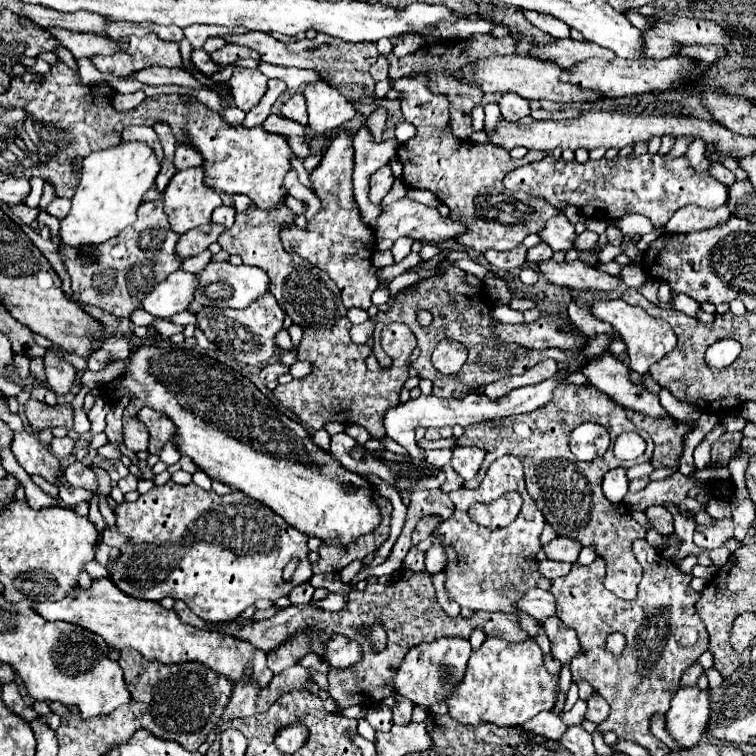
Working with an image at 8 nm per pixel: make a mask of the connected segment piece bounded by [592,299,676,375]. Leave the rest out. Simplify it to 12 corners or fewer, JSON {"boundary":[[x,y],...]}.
{"boundary":[[622,299],[596,301],[628,347],[628,365],[646,375],[676,347],[664,319]]}

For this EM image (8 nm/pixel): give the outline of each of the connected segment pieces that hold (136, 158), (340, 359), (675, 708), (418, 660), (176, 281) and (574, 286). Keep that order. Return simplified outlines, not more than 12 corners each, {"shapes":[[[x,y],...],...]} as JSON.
{"shapes":[[[144,143],[90,153],[60,221],[80,249],[136,221],[160,163]],[[348,317],[304,327],[296,355],[312,373],[274,397],[314,431],[338,421],[386,437],[416,337],[384,327],[392,365],[370,371]],[[680,687],[666,731],[688,749],[708,725],[708,691]],[[470,641],[412,647],[396,693],[426,709],[464,677]],[[178,269],[144,297],[142,307],[170,319],[194,299],[196,275]],[[582,261],[538,263],[548,283],[574,293],[610,291],[618,277]]]}

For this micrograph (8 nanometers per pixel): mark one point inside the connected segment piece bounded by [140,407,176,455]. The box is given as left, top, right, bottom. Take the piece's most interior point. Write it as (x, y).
(160, 428)

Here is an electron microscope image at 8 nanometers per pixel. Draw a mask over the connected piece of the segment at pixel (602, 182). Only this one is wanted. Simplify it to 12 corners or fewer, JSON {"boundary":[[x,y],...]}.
{"boundary":[[684,155],[554,159],[504,177],[588,219],[640,213],[664,227],[726,187]]}

